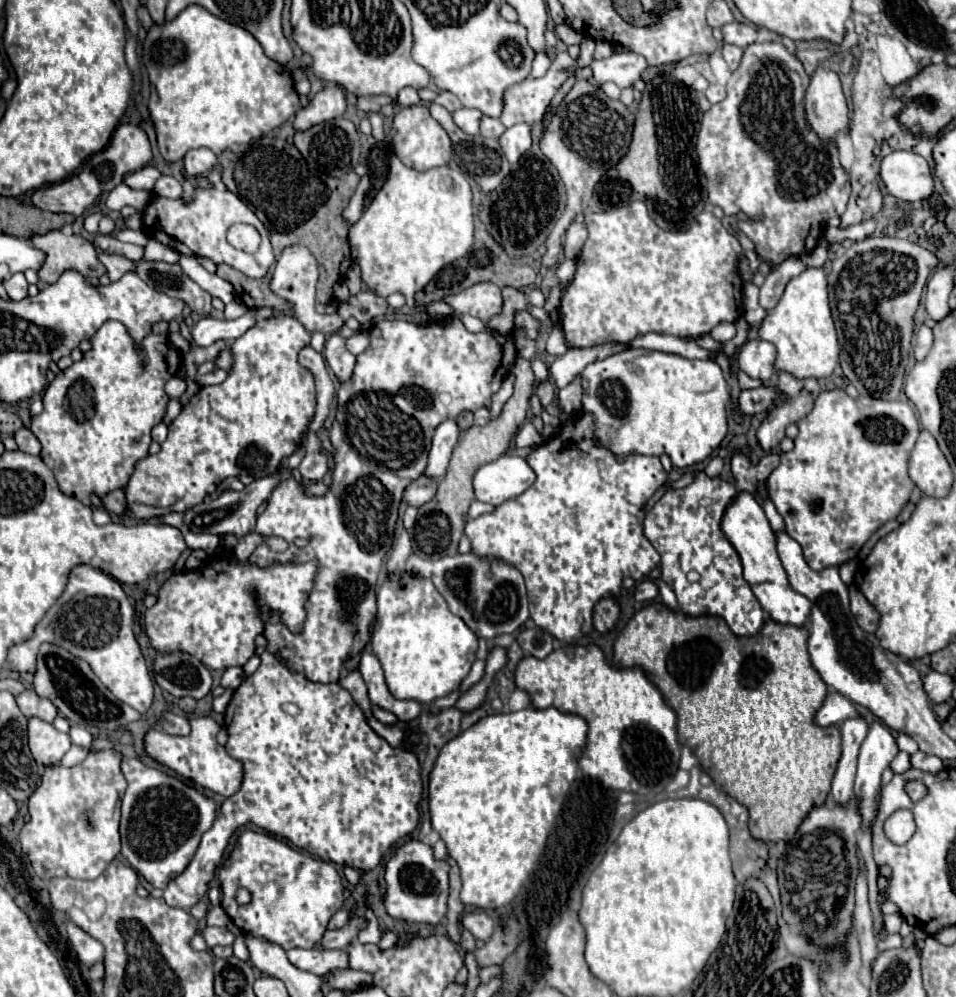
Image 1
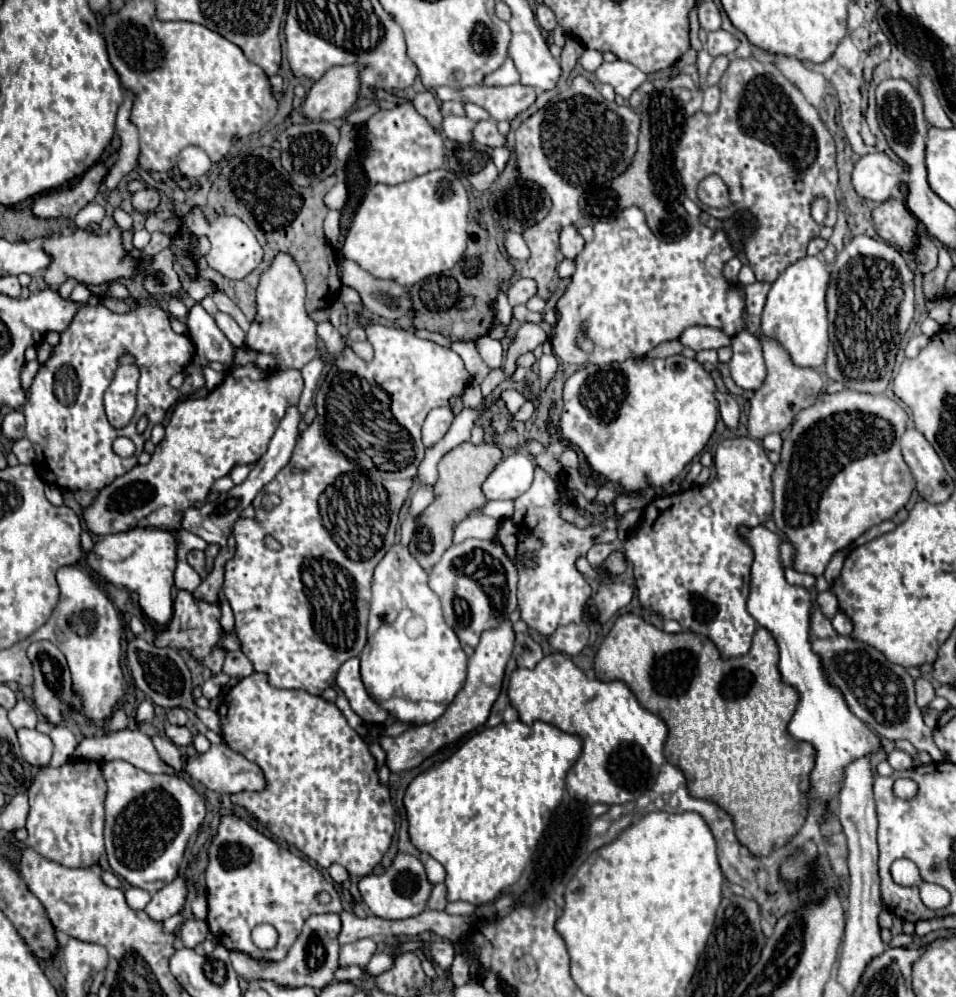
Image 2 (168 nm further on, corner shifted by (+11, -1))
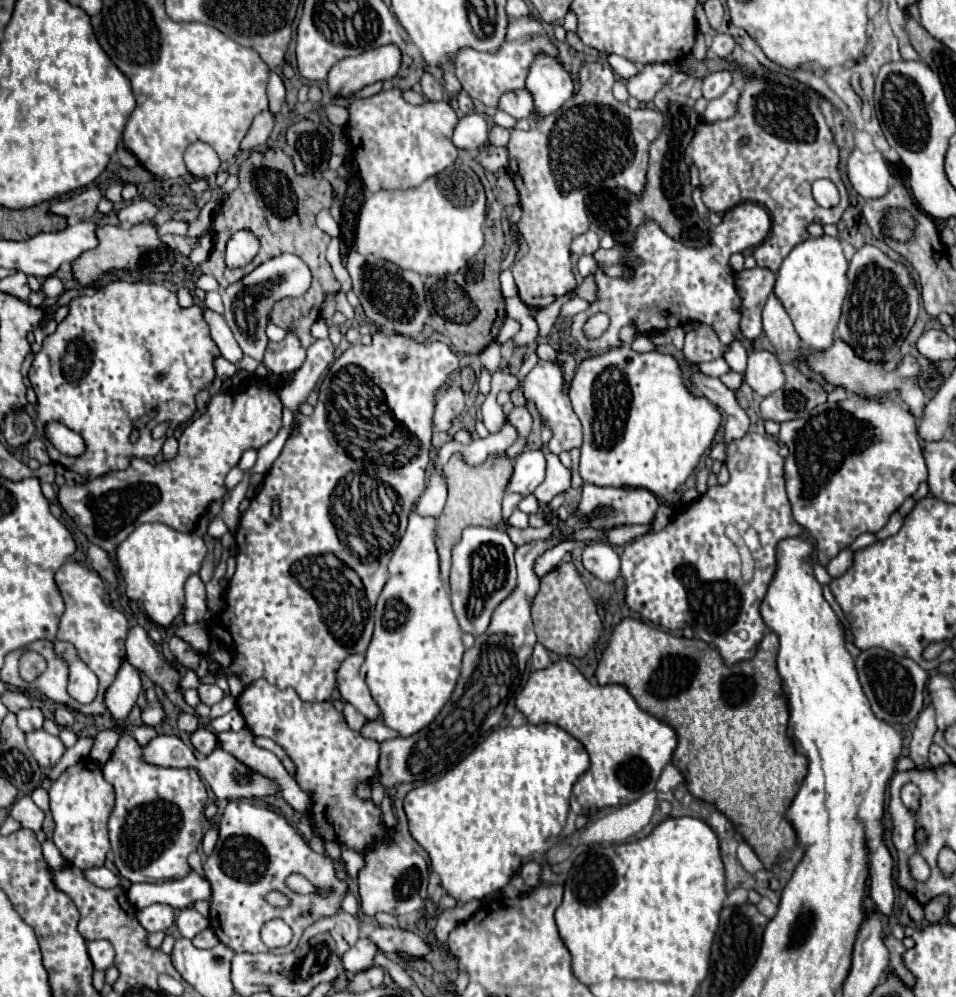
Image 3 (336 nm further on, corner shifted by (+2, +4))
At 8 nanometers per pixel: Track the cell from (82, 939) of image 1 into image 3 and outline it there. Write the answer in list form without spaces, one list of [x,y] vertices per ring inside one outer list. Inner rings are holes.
[[[93,940],[87,944],[87,948],[89,948],[89,956],[93,960],[95,970],[105,970],[105,968],[113,966],[115,950],[107,940]]]

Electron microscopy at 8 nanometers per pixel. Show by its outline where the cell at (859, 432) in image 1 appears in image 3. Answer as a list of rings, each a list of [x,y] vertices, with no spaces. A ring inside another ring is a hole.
[[[851,394],[837,404],[825,402],[813,408],[813,412],[805,418],[781,422],[777,438],[789,448],[785,478],[793,518],[817,540],[817,558],[823,566],[827,566],[827,562],[841,550],[849,548],[859,534],[879,532],[903,500],[913,496],[919,484],[927,480],[927,466],[921,454],[921,440],[917,436],[915,420],[901,402],[891,398],[865,400]]]

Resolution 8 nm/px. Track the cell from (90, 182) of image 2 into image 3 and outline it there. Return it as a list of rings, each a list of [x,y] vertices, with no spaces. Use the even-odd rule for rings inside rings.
[[[81,190],[79,194],[67,198],[67,200],[57,200],[49,206],[49,210],[53,214],[59,214],[63,218],[67,218],[69,224],[81,222],[85,218],[91,218],[97,212],[97,204],[101,200],[101,192],[99,190]]]

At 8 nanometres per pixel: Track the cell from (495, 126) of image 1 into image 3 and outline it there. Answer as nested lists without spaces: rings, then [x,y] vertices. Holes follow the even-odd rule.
[[[493,126],[491,132],[489,132],[489,142],[493,146],[507,146],[507,142],[509,142],[509,130],[505,130],[501,126]]]

